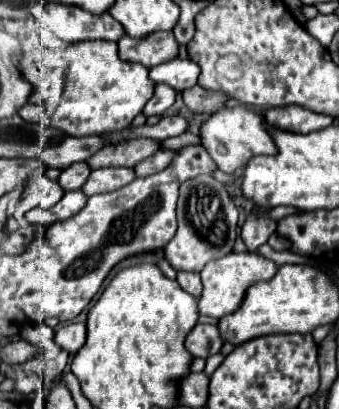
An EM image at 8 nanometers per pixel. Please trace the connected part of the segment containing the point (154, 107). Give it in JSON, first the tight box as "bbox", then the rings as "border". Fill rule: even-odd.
{"bbox":[143,84,177,116],"border":[[[157,84],[157,86],[155,86],[155,94],[153,94],[153,98],[147,102],[147,106],[145,106],[145,110],[143,110],[145,116],[163,114],[169,106],[173,106],[175,96],[177,96],[177,92],[175,92],[171,86]]]}

